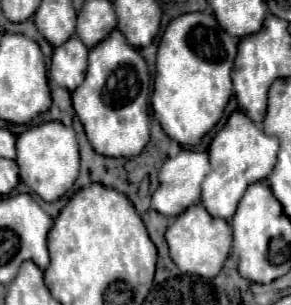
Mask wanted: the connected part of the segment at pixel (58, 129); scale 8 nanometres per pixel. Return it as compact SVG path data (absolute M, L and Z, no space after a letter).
M48 121L26 129L16 141L16 163L20 167L20 179L44 201L56 201L76 181L80 169L78 141L72 129L60 121Z

